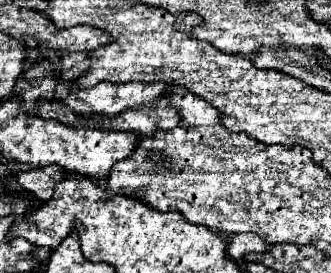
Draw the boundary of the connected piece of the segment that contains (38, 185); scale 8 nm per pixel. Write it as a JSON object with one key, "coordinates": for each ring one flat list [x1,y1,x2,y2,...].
{"coordinates":[[48,165,48,169,32,169,32,171,20,173,16,179,22,189,34,193,42,201,48,201,52,197,56,183,64,179,64,171,60,171,58,165]]}

